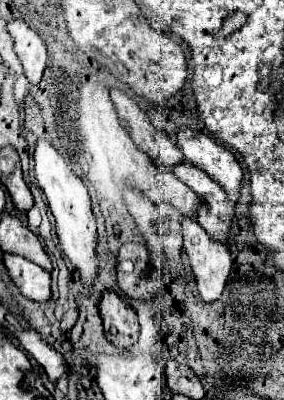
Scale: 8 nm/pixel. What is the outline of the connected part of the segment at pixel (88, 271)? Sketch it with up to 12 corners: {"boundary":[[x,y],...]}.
{"boundary":[[51,139],[37,141],[37,183],[59,245],[89,287],[97,231],[89,189]]}

